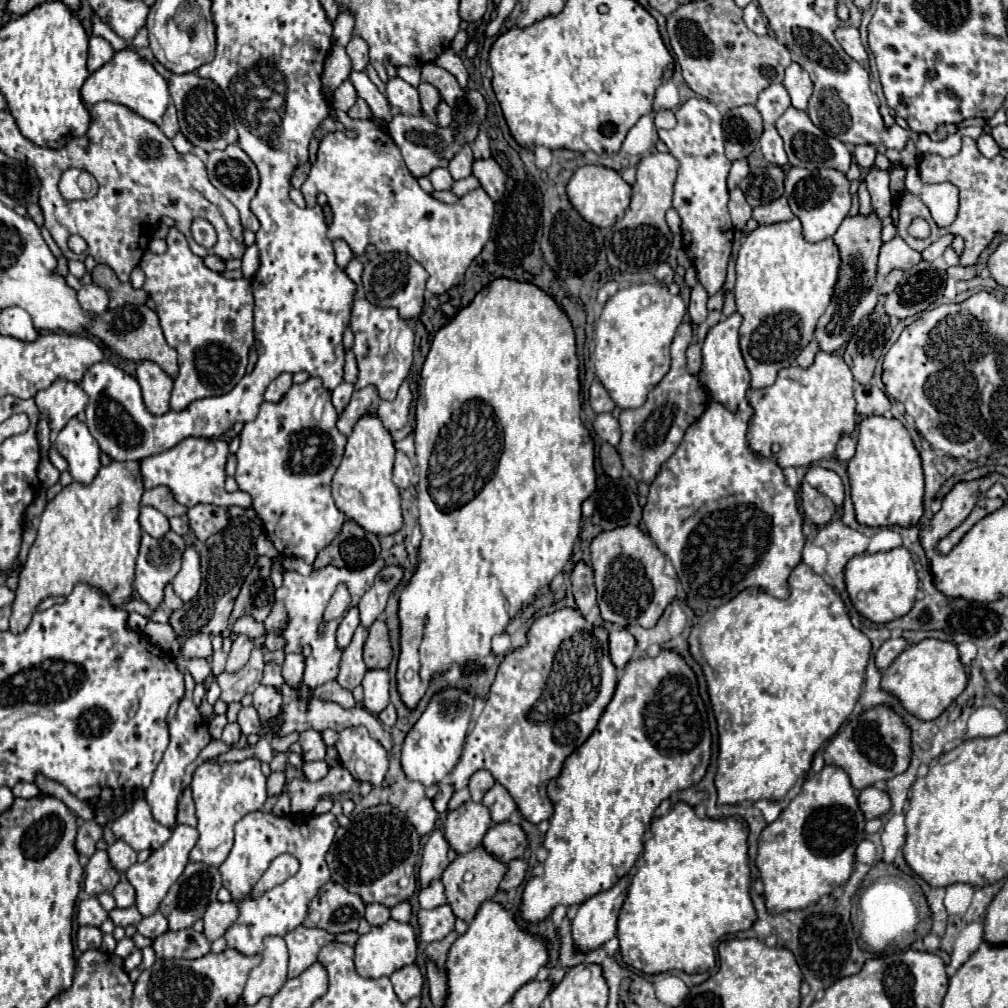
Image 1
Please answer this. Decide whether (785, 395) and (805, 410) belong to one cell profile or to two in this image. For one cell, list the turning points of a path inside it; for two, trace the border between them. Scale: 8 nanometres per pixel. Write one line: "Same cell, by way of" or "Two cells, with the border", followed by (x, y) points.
Same cell, by way of (796, 400)

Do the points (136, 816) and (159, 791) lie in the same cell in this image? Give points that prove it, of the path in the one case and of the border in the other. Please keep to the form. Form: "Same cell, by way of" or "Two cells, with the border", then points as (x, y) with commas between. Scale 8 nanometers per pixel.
Two cells, with the border (145, 797), (146, 802), (148, 802), (148, 804), (150, 805), (153, 817), (160, 824), (162, 824), (162, 826), (167, 826), (171, 829)

